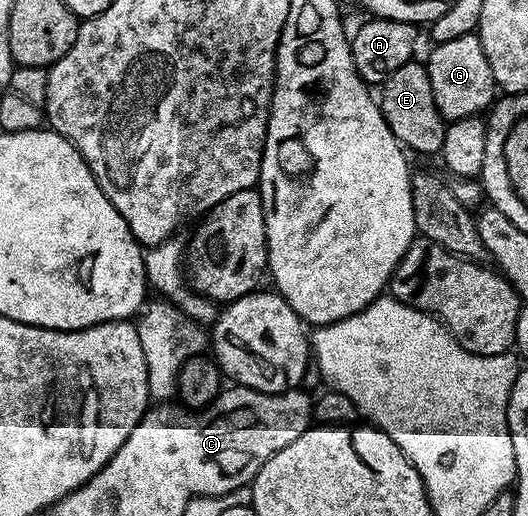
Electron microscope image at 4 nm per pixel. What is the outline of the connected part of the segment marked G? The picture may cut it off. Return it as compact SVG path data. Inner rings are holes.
M476 33L459 35L459 39L433 45L430 50L427 68L431 75L431 91L446 122L484 114L494 104L495 86L491 75L491 63L487 63L483 43L477 38Z

